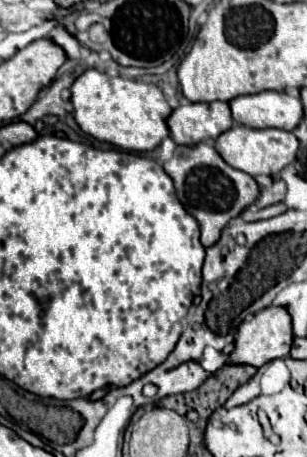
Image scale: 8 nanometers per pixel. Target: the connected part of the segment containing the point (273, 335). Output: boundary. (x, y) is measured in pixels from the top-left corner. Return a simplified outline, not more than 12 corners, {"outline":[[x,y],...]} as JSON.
{"outline":[[265,307],[237,327],[227,365],[261,367],[291,349],[291,317]]}

